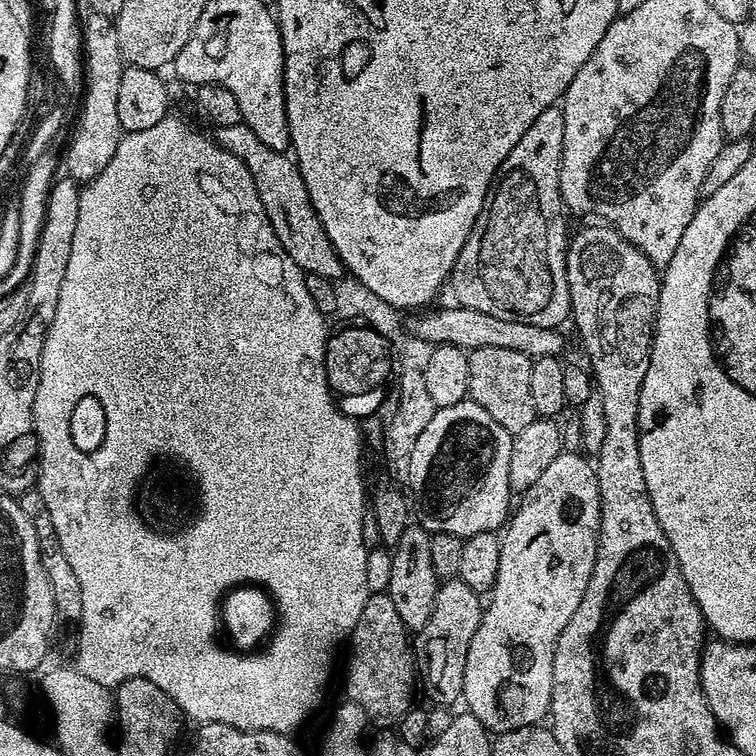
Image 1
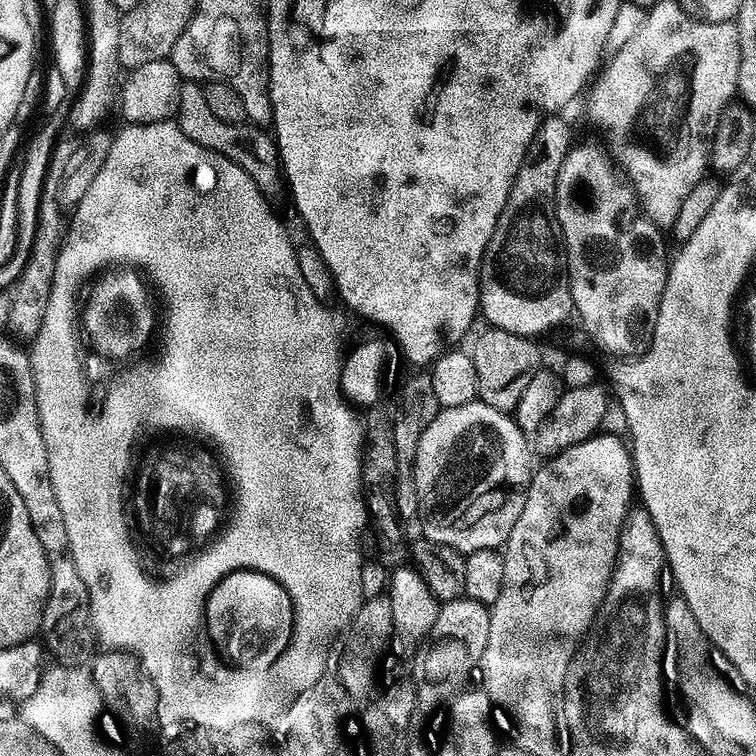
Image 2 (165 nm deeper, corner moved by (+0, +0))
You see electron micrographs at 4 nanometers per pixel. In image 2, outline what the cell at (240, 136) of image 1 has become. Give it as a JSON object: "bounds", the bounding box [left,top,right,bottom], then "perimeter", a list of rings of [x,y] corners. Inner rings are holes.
{"bounds":[174,80,282,194],"perimeter":[[[184,80],[181,83],[174,122],[180,127],[182,134],[190,138],[190,142],[198,142],[198,146],[202,146],[206,151],[216,156],[224,156],[238,166],[242,166],[242,170],[250,174],[250,178],[260,187],[261,192],[273,194],[272,192],[278,191],[279,188],[281,191],[282,169],[280,156],[276,153],[275,139],[267,131],[261,130],[251,122],[243,124],[222,122],[222,118],[217,118],[211,112],[210,105],[206,103],[204,97],[203,87],[197,81]]]}

